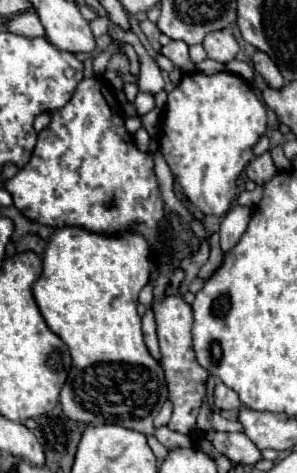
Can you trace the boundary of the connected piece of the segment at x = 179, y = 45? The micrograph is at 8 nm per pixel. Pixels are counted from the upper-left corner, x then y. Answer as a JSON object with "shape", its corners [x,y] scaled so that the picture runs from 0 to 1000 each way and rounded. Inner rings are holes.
{"shape":[[[579,85],[566,97],[552,97],[545,106],[539,106],[552,118],[566,118],[579,131],[586,131],[586,140],[593,144],[613,144],[613,148],[653,148],[660,140],[640,131],[640,123],[633,123],[633,93],[626,89],[593,89],[593,85]]]}

